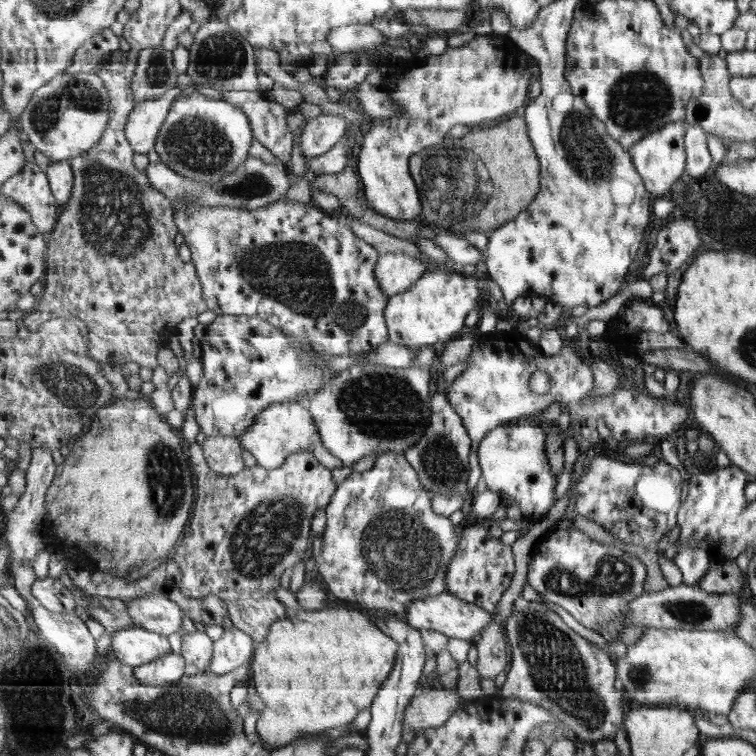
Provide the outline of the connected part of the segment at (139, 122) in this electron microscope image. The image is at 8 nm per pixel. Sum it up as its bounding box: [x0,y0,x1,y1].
[126,88,183,154]

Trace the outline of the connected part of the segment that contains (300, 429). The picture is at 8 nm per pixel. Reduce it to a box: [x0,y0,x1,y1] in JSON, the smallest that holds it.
[239,402,318,469]

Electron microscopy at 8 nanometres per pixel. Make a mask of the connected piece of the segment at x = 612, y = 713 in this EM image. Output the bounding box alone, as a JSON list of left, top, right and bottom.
[501,597,625,742]

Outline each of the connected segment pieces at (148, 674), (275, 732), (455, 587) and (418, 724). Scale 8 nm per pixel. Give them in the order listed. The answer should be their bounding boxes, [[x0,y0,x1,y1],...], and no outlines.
[[134,652,186,687],[251,608,399,748],[447,520,516,613],[404,689,465,731]]

